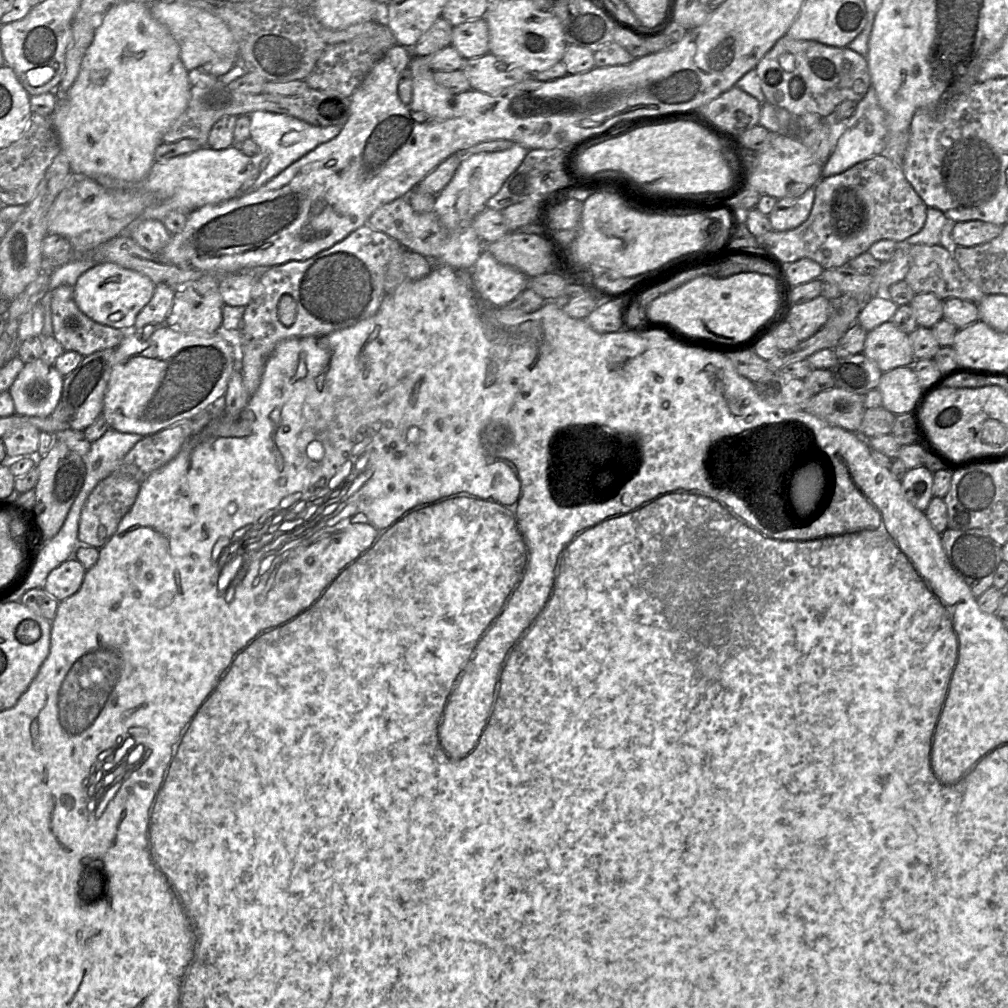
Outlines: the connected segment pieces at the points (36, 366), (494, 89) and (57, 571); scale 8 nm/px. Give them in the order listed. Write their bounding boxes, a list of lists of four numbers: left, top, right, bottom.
[[8,359,64,418],[461,53,531,94],[44,557,85,602]]

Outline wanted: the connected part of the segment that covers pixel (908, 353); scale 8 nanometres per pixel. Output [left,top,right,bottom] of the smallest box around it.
[863,321,916,373]

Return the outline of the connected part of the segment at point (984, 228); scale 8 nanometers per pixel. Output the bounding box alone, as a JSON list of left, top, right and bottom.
[952,220,1003,246]

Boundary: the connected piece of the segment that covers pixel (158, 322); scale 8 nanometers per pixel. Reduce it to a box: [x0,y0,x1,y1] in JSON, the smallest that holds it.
[134,285,176,331]

